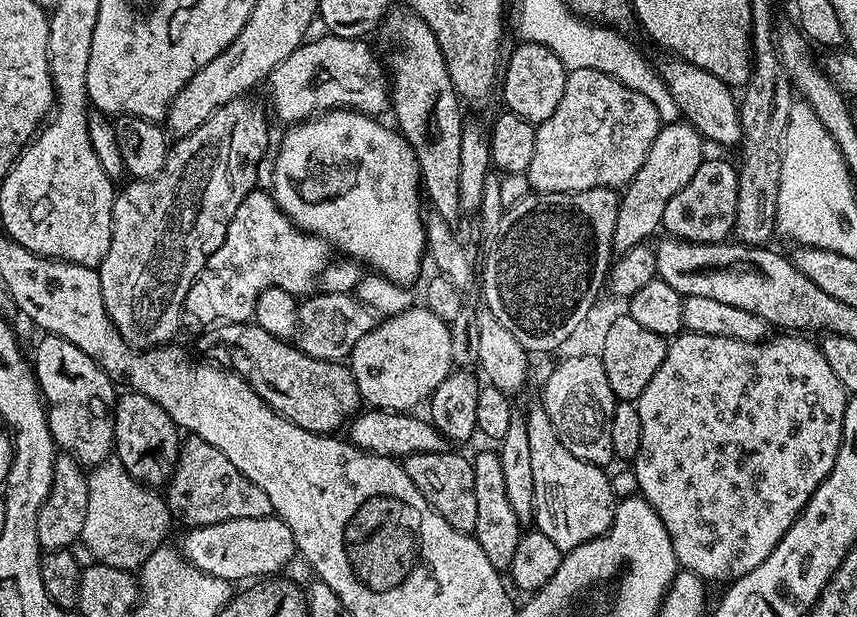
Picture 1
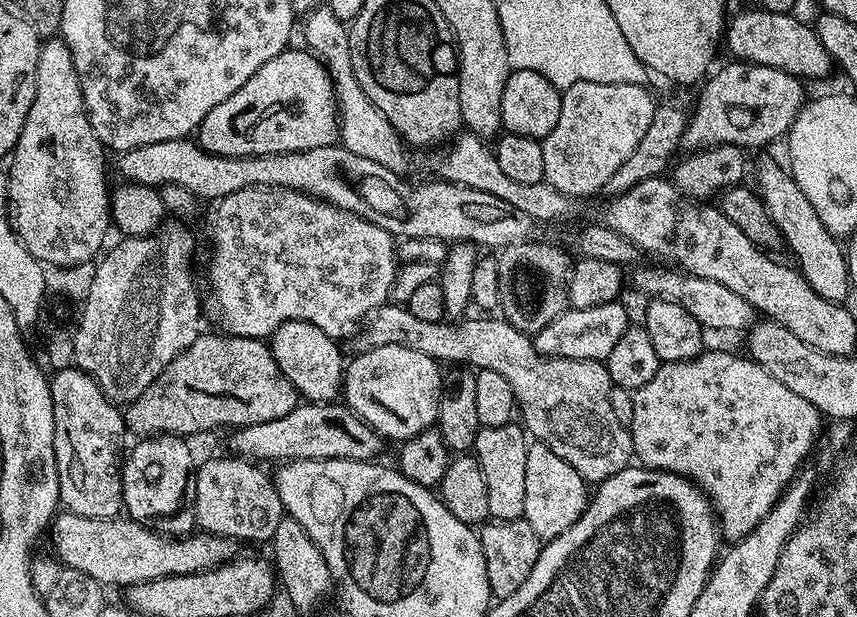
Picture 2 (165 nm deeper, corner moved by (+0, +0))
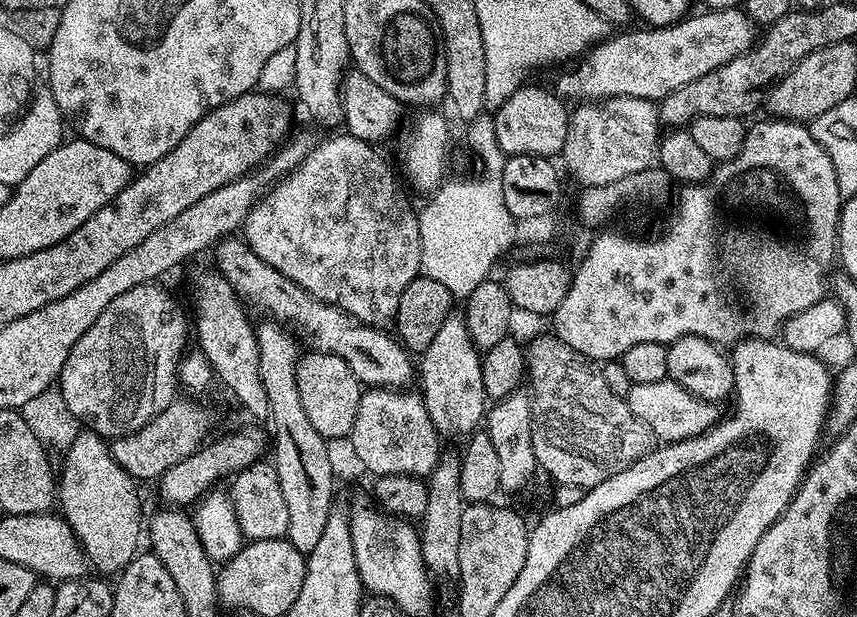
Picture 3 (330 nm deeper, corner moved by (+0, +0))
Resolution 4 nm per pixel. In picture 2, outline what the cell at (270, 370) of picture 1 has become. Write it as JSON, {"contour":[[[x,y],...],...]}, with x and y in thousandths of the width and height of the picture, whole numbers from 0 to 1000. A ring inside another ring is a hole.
{"contour":[[[235,541],[231,548],[226,548],[226,554],[222,554],[222,561],[217,561],[217,567],[212,567],[212,574],[208,574],[201,582],[201,590],[194,593],[194,600],[189,600],[189,606],[184,606],[184,613],[180,613],[180,619],[175,619],[175,626],[170,626],[170,632],[166,639],[161,639],[161,645],[154,650],[144,663],[145,692],[151,702],[160,700],[160,708],[181,707],[190,703],[194,707],[212,707],[224,710],[228,700],[243,700],[246,694],[261,694],[265,687],[270,690],[284,690],[296,686],[316,684],[320,679],[329,677],[330,673],[337,671],[348,656],[348,637],[345,627],[337,619],[334,606],[329,606],[329,600],[324,600],[324,587],[320,587],[316,562],[307,551],[298,551],[296,548],[282,548],[281,545],[268,545],[265,541],[256,541],[257,545],[243,545]]]}

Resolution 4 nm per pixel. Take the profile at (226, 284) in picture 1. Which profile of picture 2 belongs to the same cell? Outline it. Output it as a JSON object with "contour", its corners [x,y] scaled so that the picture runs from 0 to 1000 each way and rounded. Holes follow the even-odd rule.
{"contour":[[[288,305],[278,308],[252,332],[252,365],[247,370],[247,423],[243,428],[243,460],[247,465],[247,506],[258,525],[260,536],[268,545],[296,548],[312,553],[322,530],[340,519],[362,522],[371,528],[386,551],[405,553],[415,543],[422,530],[422,522],[454,491],[455,475],[462,465],[464,420],[462,417],[463,391],[446,366],[436,360],[427,360],[427,353],[418,353],[418,347],[408,347],[404,340],[392,337],[368,318],[356,318],[352,311],[340,311],[337,305]]]}

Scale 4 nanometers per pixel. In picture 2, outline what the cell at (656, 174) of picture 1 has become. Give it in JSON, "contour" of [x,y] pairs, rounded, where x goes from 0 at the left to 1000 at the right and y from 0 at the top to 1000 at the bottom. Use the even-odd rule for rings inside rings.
{"contour":[[[876,100],[849,102],[854,104],[837,109],[820,131],[812,177],[806,177],[803,203],[798,207],[796,233],[799,241],[832,240],[839,233],[858,233],[869,243],[895,241],[891,238],[909,220],[910,225],[918,222],[926,191],[938,177],[940,136],[933,125]]]}

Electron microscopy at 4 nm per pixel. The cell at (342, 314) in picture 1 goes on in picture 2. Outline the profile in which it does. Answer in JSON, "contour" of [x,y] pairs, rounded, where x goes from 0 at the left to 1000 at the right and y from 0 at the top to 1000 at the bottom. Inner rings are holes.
{"contour":[[[454,489],[440,499],[414,545],[408,559],[412,572],[425,571],[428,564],[441,561],[474,561],[478,567],[488,567],[488,574],[497,574],[511,587],[518,583],[543,583],[543,592],[559,600],[581,600],[602,640],[606,673],[611,673],[610,686],[618,695],[622,715],[642,723],[651,742],[665,749],[670,762],[684,781],[702,781],[727,759],[739,750],[737,702],[721,677],[716,677],[716,665],[712,660],[712,632],[715,619],[709,605],[708,588],[698,583],[671,583],[645,577],[632,580],[625,566],[622,546],[615,538],[607,538],[595,528],[587,515],[560,515],[565,519],[540,517],[538,522],[492,522],[492,515],[483,515],[478,502],[467,489]]]}

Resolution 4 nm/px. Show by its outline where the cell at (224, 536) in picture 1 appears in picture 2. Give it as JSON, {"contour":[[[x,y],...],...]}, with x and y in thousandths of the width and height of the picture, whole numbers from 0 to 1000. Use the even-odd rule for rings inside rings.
{"contour":[[[75,827],[62,841],[58,851],[58,870],[61,869],[61,888],[67,908],[76,921],[96,924],[96,930],[105,930],[114,945],[130,950],[130,947],[165,947],[183,940],[190,934],[207,934],[208,930],[226,930],[239,927],[243,921],[252,921],[256,914],[267,912],[277,900],[277,883],[264,869],[249,869],[246,862],[235,861],[233,869],[221,865],[218,869],[188,869],[187,864],[177,861],[169,849],[160,843],[148,840],[132,840],[120,843],[119,840],[100,840],[85,830]]]}

